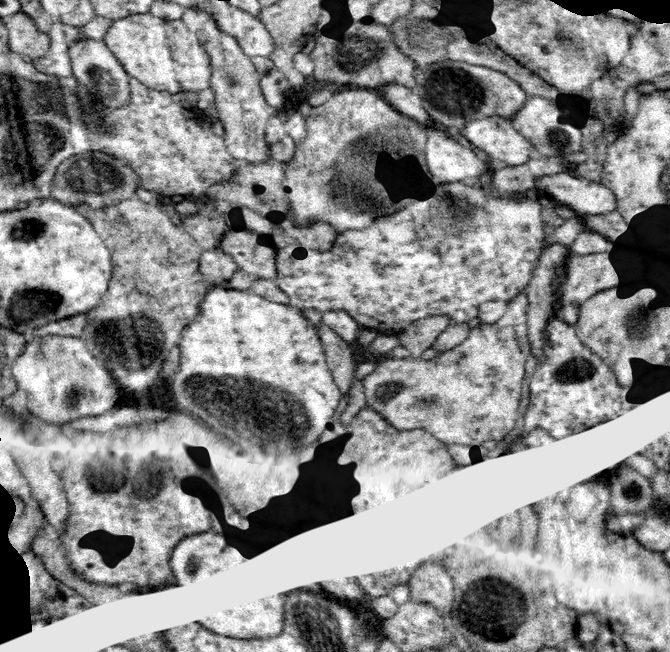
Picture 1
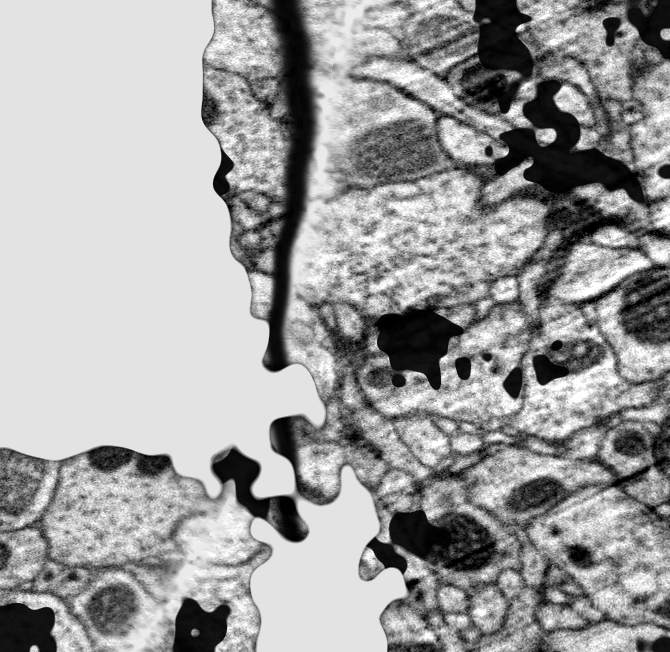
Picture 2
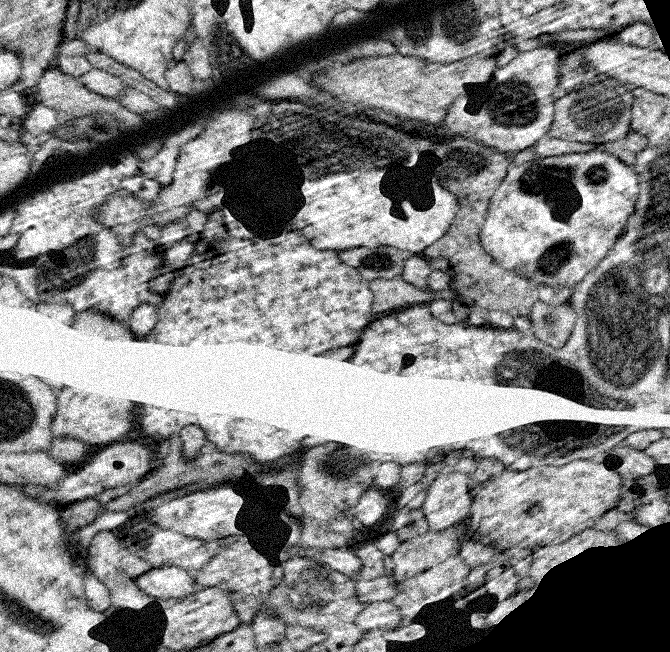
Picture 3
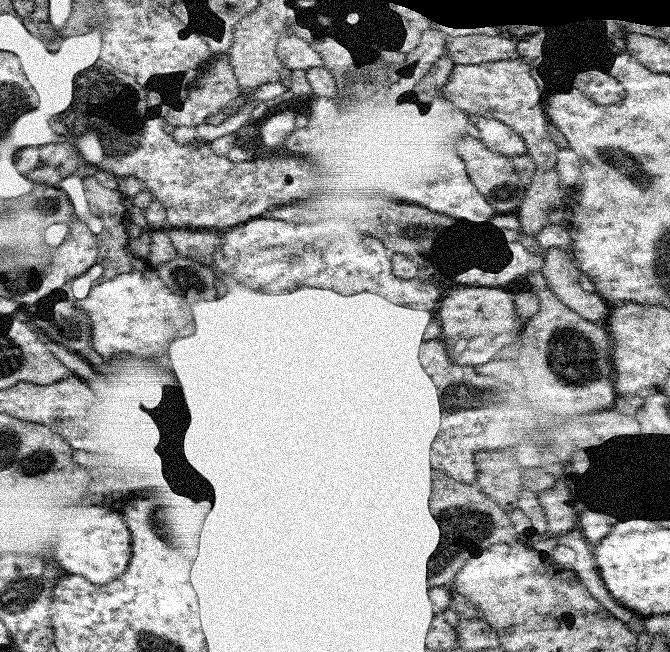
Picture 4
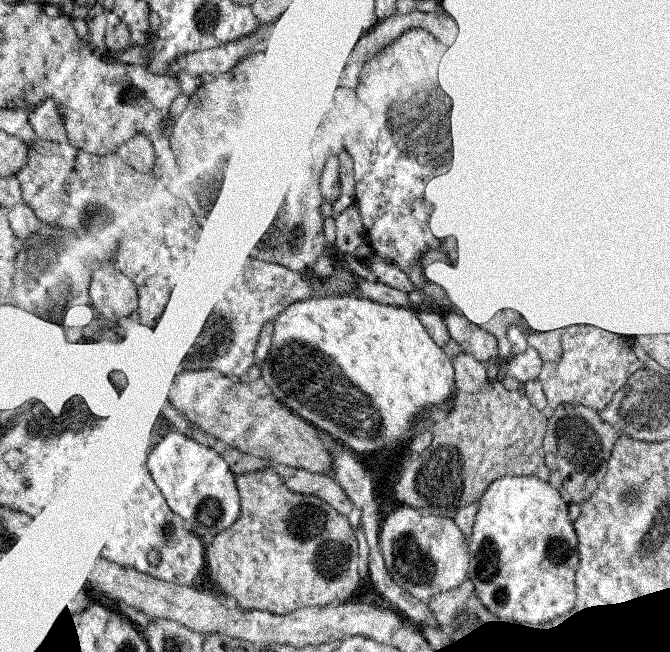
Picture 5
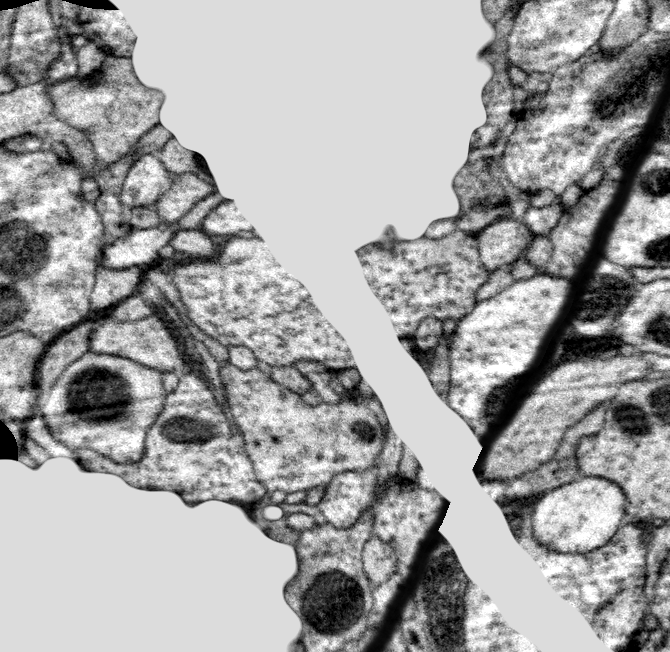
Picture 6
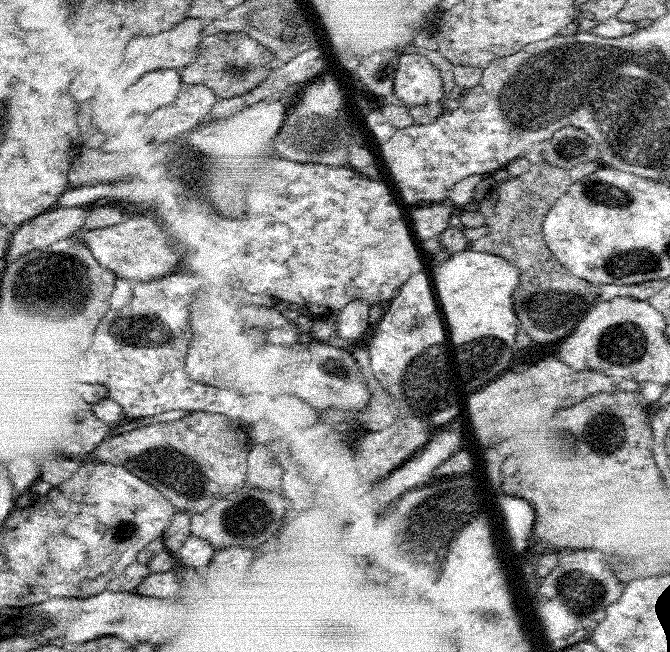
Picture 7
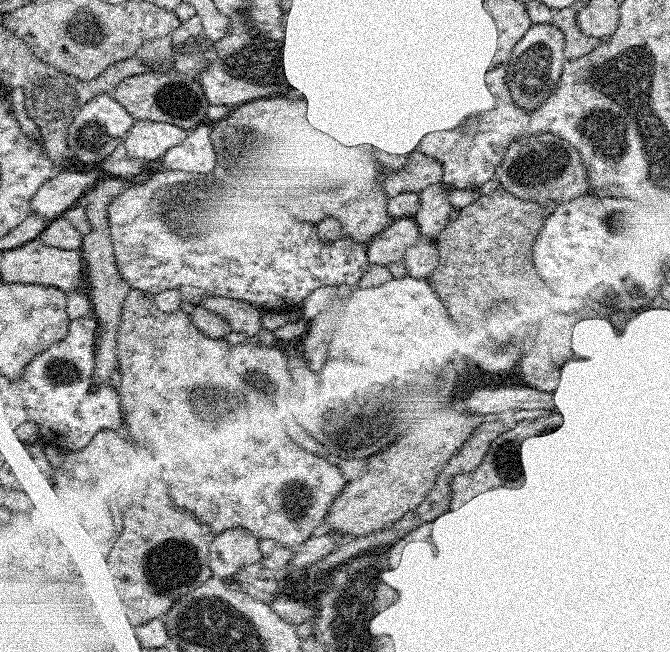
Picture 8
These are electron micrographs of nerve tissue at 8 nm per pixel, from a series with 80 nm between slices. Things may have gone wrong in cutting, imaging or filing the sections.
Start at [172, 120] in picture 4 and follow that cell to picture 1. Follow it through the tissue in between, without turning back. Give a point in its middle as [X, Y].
[240, 104]

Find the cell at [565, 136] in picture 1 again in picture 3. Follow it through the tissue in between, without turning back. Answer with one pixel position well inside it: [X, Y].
[168, 582]

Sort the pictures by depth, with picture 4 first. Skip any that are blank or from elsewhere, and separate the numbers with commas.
4, 3, 7, 2, 6, 1, 8, 5

